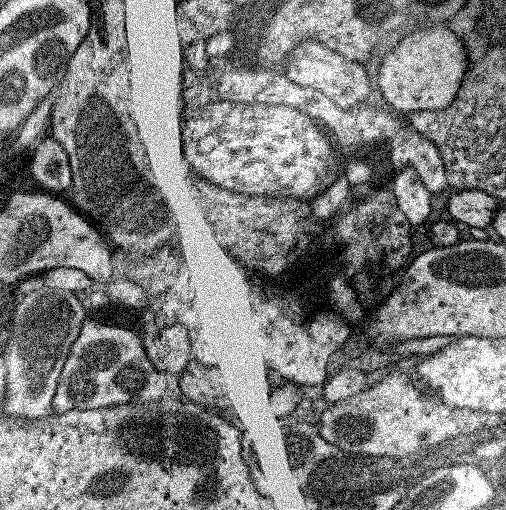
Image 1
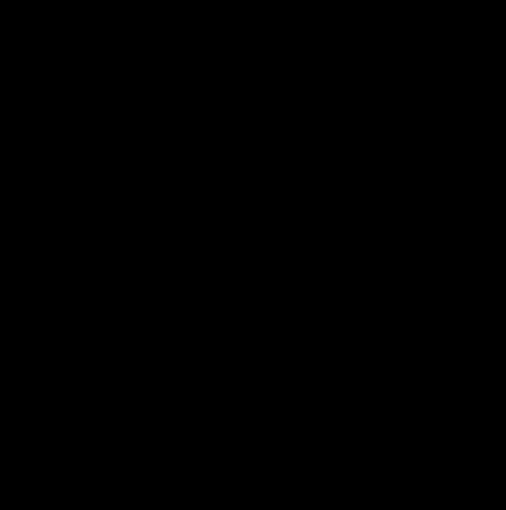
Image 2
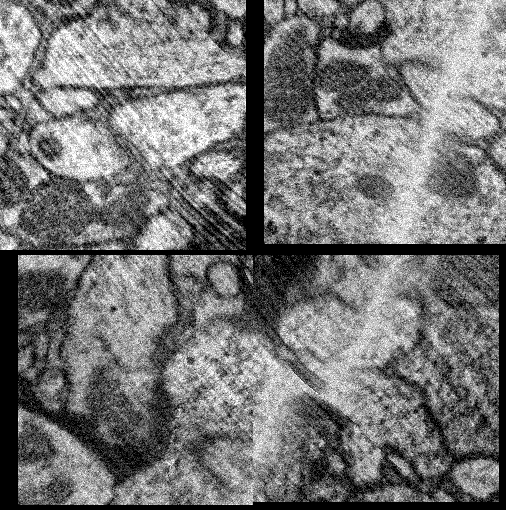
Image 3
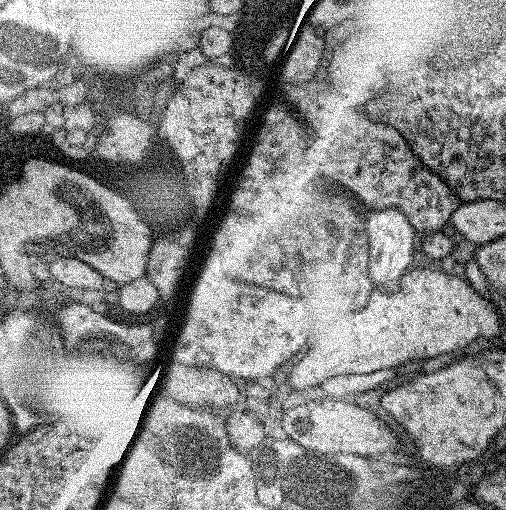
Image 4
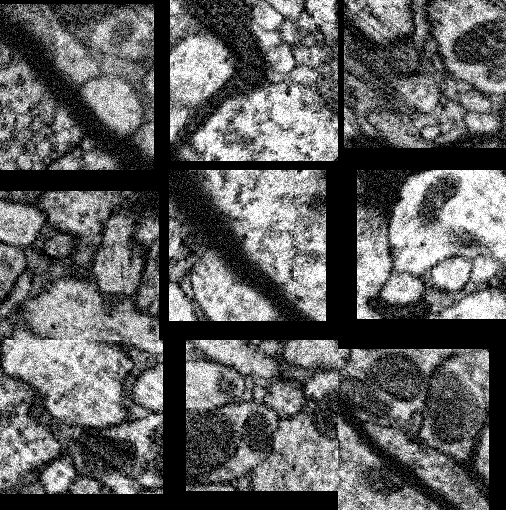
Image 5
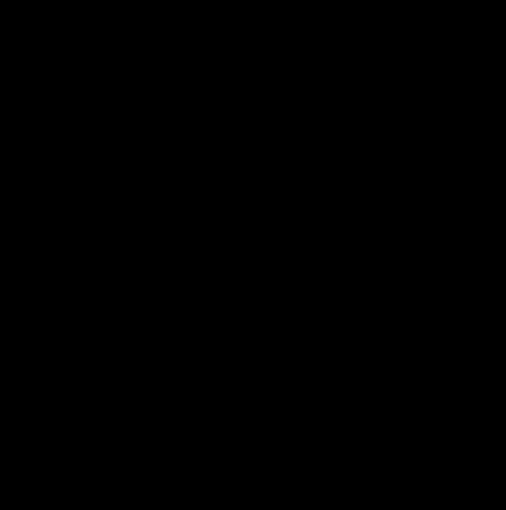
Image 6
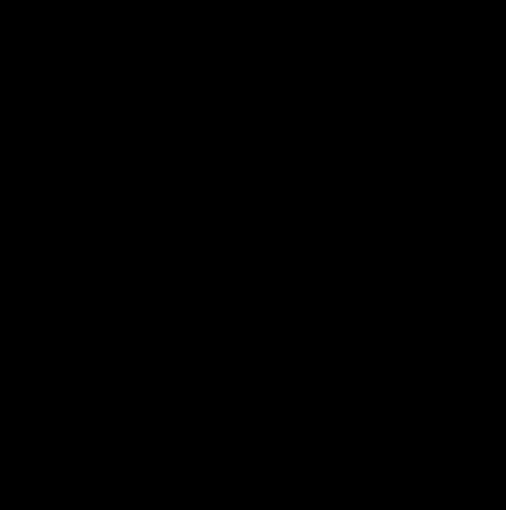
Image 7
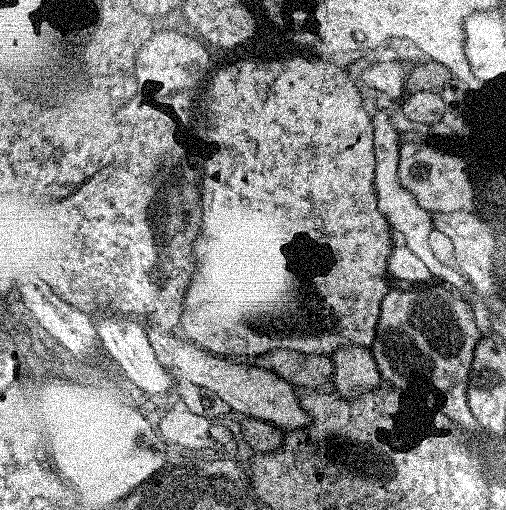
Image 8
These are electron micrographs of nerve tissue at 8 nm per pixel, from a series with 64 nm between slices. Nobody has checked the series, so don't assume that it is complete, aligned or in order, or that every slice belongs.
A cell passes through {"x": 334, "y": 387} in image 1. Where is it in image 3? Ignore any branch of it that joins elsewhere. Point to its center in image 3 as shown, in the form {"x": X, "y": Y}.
{"x": 65, "y": 103}

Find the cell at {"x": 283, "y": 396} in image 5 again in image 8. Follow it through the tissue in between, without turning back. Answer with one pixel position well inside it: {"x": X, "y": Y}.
{"x": 261, "y": 438}

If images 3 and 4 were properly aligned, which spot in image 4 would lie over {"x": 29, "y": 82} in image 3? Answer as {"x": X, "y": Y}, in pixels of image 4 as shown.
{"x": 299, "y": 369}

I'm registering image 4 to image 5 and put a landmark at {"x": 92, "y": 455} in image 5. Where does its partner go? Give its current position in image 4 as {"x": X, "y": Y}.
{"x": 429, "y": 500}

